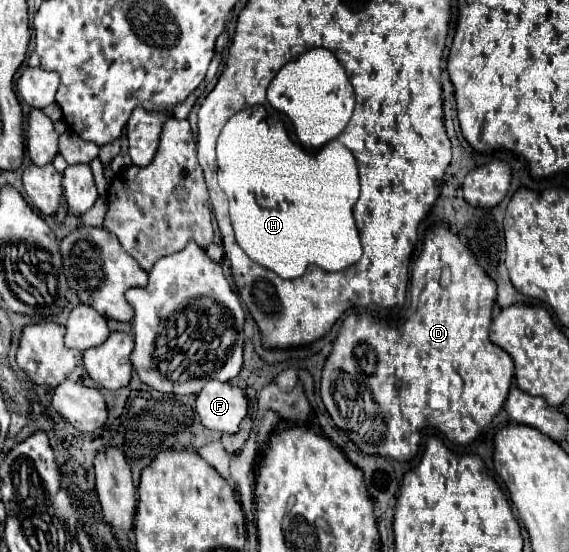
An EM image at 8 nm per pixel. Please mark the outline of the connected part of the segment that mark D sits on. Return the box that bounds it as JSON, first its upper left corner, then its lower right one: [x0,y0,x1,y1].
[321,222,513,460]

